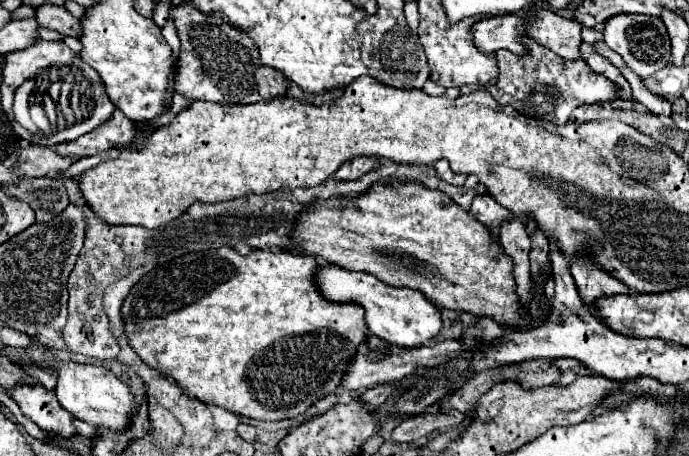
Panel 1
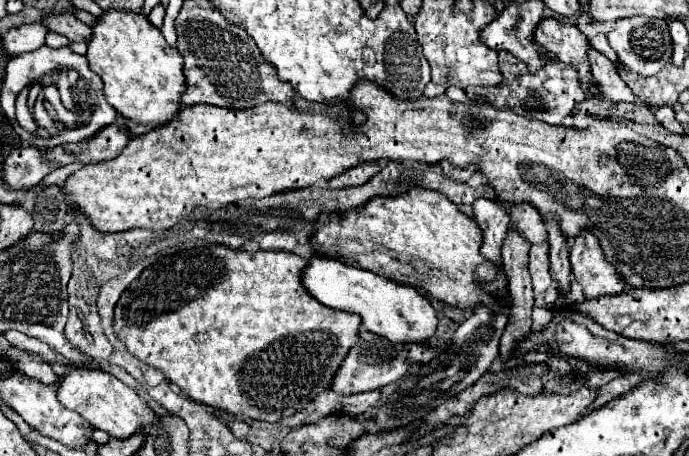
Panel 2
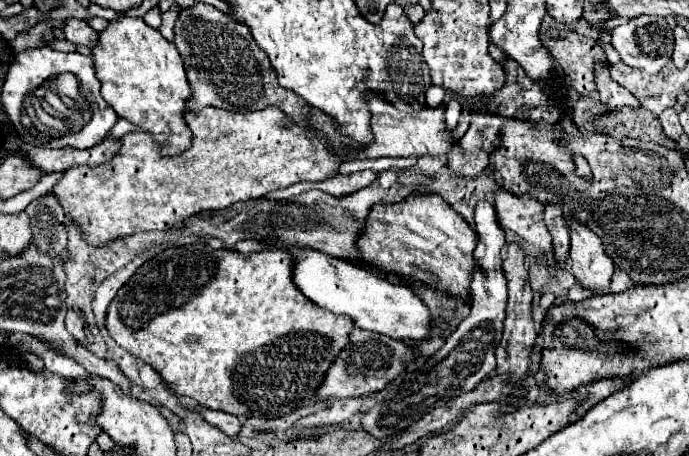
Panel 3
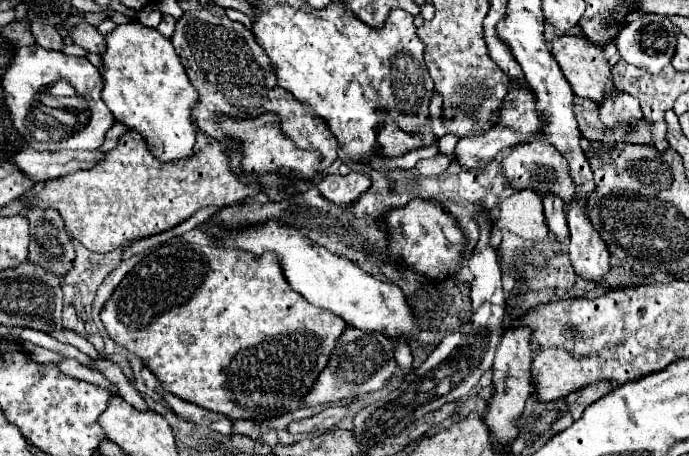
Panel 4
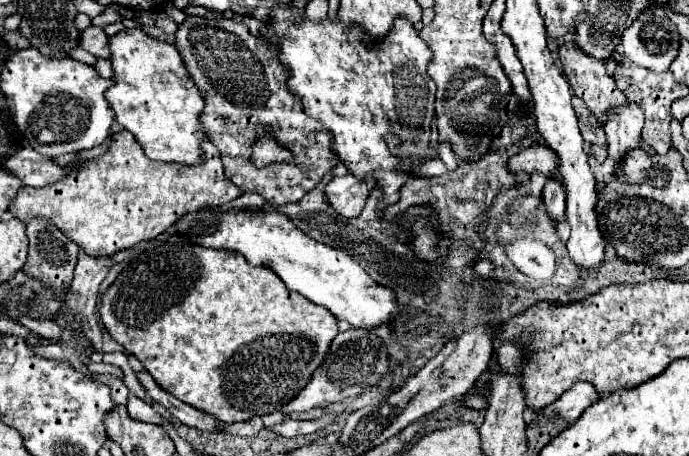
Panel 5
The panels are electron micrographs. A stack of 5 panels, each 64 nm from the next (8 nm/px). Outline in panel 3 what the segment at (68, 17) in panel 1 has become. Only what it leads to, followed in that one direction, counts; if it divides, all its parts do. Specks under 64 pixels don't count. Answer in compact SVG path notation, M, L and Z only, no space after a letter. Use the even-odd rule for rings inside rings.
M68 18L64 22L62 34L66 40L70 40L72 44L84 44L84 46L92 46L92 42L96 42L96 32L84 22L84 20L76 20L76 18Z

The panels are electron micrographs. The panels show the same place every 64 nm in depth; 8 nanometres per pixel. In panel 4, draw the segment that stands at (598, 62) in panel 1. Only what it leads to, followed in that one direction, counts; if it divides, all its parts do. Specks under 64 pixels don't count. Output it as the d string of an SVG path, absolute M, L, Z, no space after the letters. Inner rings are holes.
M614 88L614 92L610 92L602 100L600 118L604 124L608 124L608 128L612 128L618 122L632 124L634 120L642 118L642 110L640 110L640 104L636 102L634 96L628 96L626 92Z

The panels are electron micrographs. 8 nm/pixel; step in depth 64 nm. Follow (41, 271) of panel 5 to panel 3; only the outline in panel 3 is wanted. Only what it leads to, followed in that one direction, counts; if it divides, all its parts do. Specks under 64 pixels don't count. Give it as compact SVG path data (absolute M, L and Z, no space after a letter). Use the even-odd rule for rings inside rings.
M44 194L32 200L24 212L30 216L34 242L40 250L46 254L58 252L66 260L66 216L56 194Z

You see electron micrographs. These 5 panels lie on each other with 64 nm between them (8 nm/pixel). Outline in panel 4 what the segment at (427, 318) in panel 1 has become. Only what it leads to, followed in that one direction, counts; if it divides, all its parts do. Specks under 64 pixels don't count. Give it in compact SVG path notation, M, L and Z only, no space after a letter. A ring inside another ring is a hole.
M270 222L268 226L260 226L260 230L244 230L244 234L232 234L228 236L228 242L234 242L238 248L252 252L254 256L276 252L290 286L300 292L310 304L334 312L350 326L368 332L382 332L390 338L420 334L420 326L416 322L418 316L396 284L372 278L368 272L354 266L346 258L340 258L326 248L316 246L312 240L304 238L304 234L288 230L288 226L280 226L280 222Z

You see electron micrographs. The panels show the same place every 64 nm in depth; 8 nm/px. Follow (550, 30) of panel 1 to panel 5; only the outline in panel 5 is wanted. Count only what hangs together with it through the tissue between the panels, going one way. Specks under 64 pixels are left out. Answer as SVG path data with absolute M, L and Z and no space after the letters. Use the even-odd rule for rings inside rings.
M574 42L570 44L564 44L558 48L558 60L562 64L562 70L564 70L564 76L568 78L574 94L578 98L582 98L586 102L586 106L592 110L592 114L598 118L600 124L604 124L606 120L606 112L612 110L614 106L620 106L626 102L626 96L616 88L616 82L614 78L606 72L606 64L590 54L586 54L582 48L578 48Z

